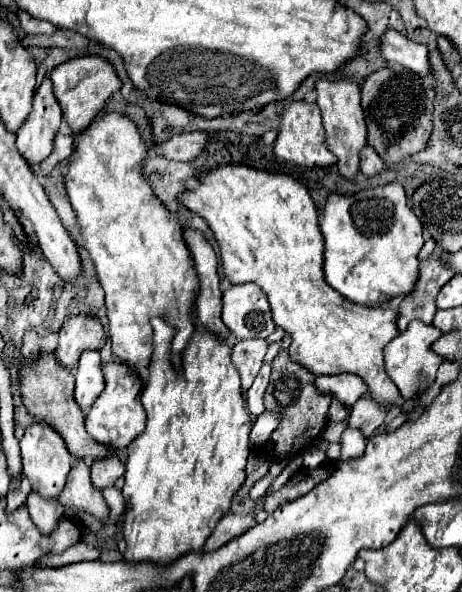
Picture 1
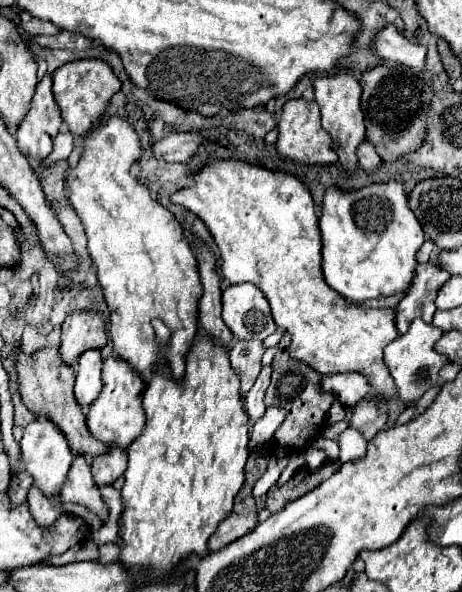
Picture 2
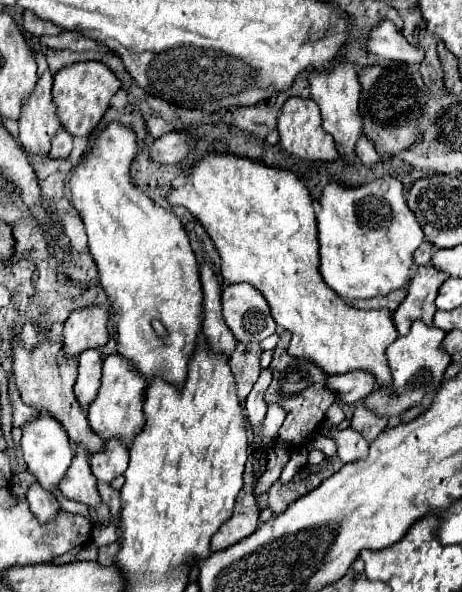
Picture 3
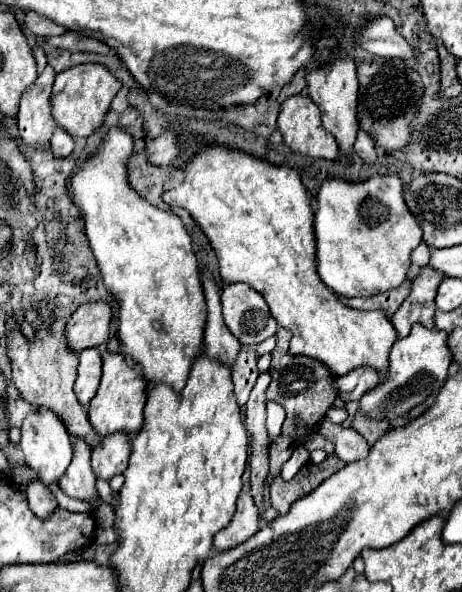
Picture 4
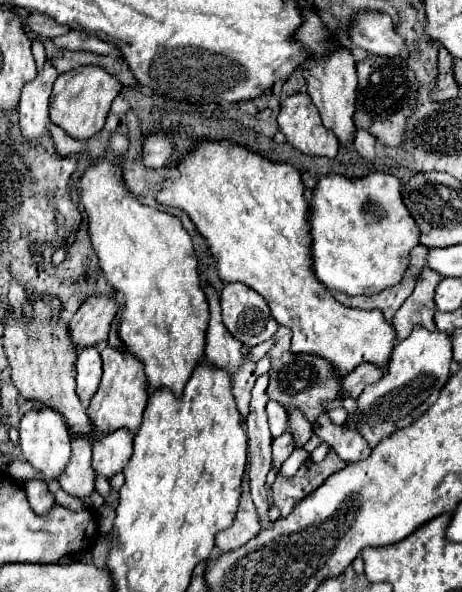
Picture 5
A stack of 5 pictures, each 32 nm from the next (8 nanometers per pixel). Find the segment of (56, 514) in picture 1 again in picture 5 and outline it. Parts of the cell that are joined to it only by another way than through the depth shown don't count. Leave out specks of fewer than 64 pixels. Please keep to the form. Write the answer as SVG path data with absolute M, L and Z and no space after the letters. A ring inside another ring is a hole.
M28 480L24 484L24 490L28 494L28 502L30 502L30 508L36 512L36 514L46 514L54 502L54 496L50 494L48 486L42 482L42 480Z

